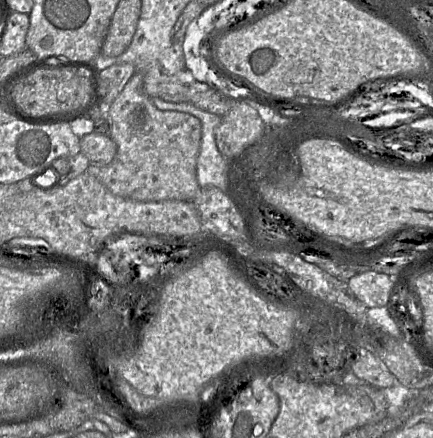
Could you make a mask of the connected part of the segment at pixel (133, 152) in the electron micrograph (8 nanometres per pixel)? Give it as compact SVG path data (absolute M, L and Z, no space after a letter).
M135 72L108 108L110 137L117 145L113 161L107 165L90 165L86 172L96 177L114 195L136 201L192 201L197 195L196 164L201 146L202 124L193 115L180 111L161 110L151 101L144 89L141 73Z

